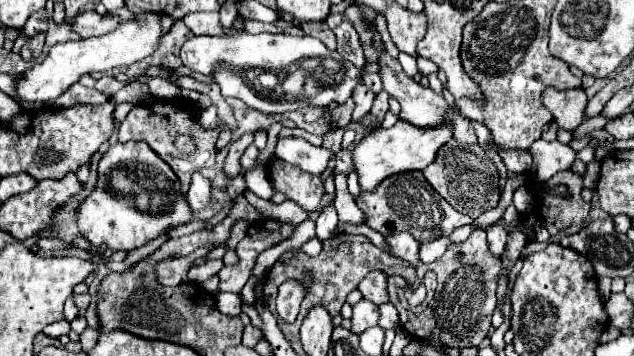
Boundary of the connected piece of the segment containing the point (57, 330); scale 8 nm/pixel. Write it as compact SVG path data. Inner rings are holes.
M62 320L62 322L54 322L54 324L48 324L42 332L50 338L60 338L61 336L68 335L71 330L70 322ZM50 330L50 332L48 332Z

